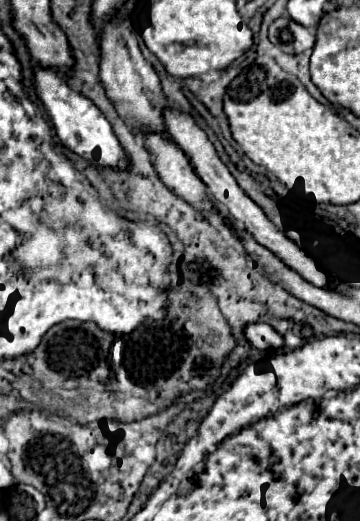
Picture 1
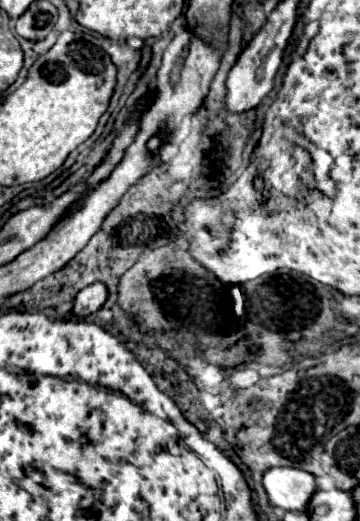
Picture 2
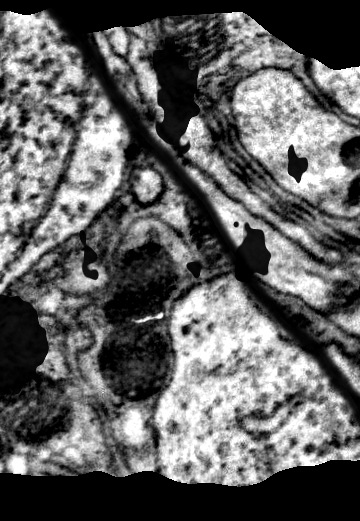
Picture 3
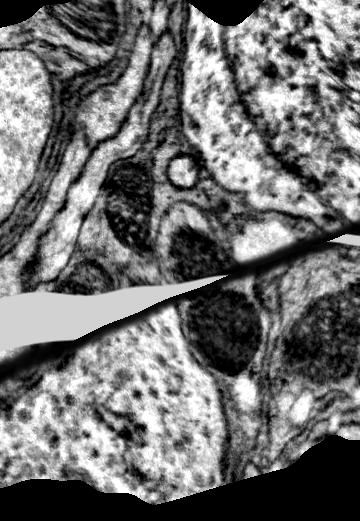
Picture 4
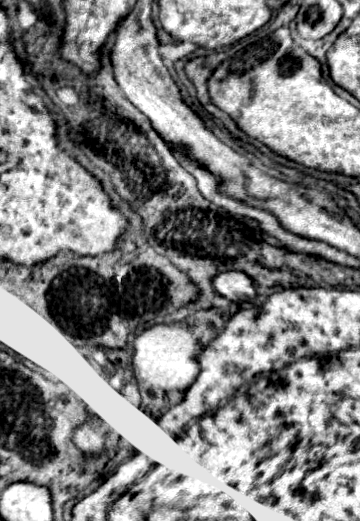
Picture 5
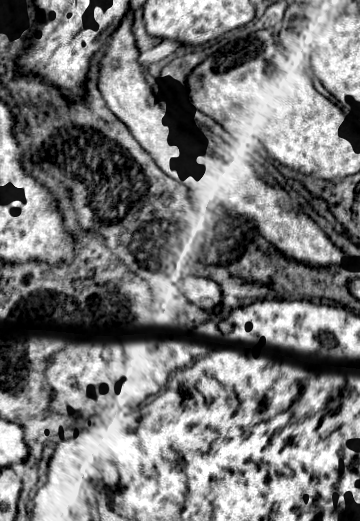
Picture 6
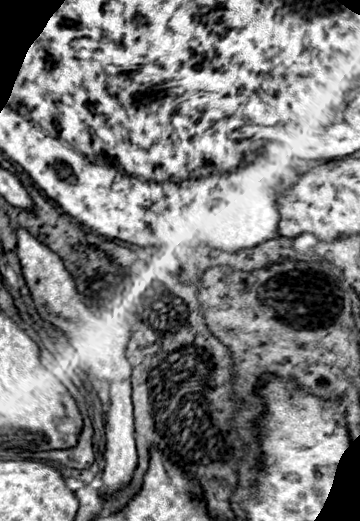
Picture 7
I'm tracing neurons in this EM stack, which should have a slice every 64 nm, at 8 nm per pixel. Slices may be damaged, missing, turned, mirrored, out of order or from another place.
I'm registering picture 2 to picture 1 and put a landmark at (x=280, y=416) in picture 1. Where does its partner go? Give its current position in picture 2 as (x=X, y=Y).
(x=72, y=389)

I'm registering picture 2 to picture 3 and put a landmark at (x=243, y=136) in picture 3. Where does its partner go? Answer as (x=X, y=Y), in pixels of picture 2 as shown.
(x=40, y=176)

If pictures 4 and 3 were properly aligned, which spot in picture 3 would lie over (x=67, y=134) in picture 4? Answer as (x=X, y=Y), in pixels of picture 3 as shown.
(x=229, y=158)

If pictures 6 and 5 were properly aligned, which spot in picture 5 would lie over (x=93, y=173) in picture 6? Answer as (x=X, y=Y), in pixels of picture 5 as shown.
(x=117, y=160)

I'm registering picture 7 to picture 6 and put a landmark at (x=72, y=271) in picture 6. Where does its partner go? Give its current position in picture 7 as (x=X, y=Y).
(x=241, y=328)

